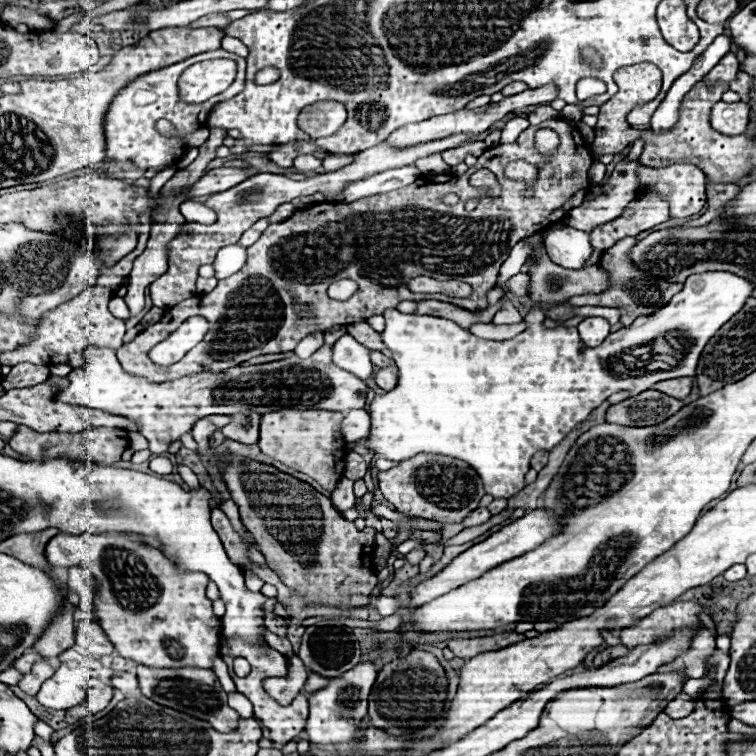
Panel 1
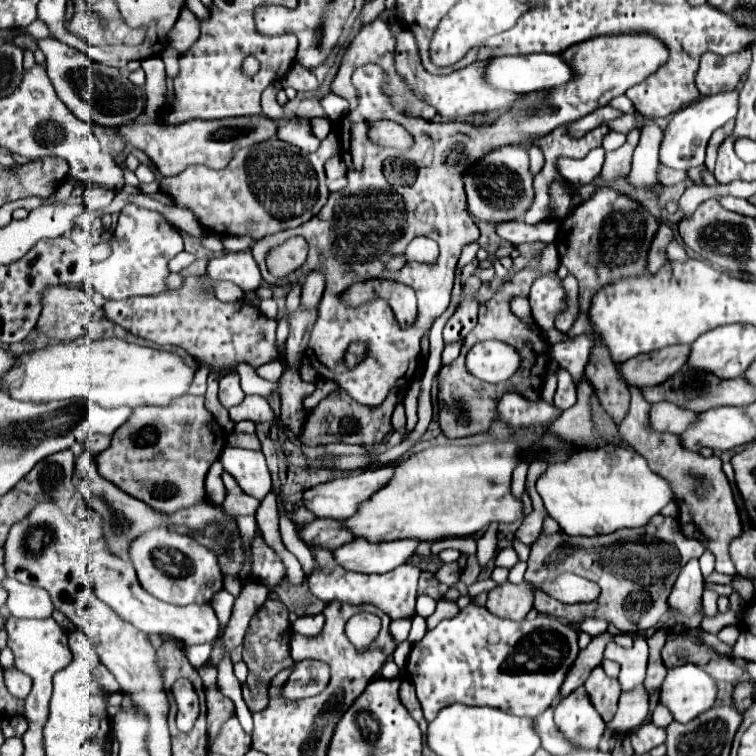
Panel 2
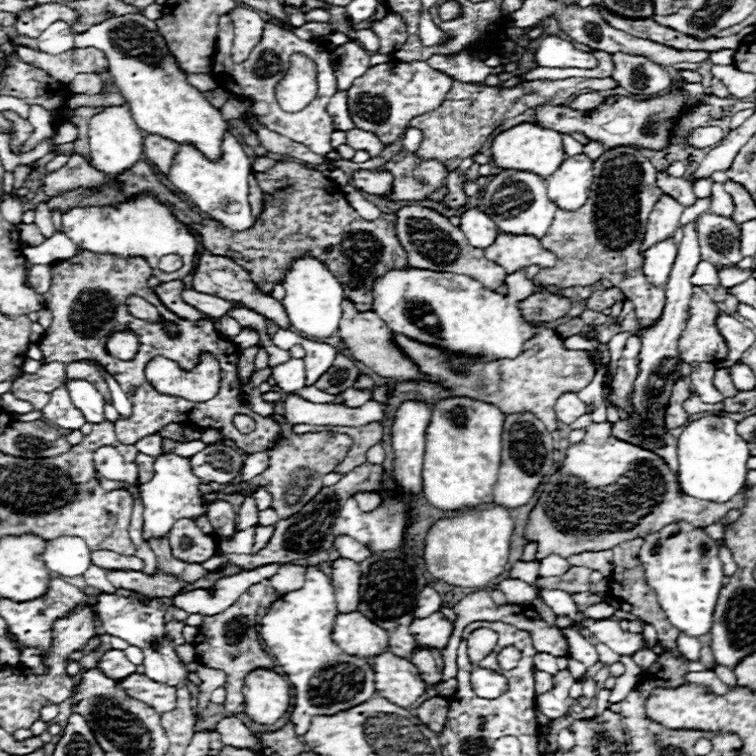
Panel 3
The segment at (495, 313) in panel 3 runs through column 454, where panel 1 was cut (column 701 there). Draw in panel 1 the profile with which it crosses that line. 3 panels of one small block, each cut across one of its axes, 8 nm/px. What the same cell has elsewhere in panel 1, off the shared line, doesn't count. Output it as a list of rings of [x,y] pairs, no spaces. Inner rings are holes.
[[[730,272],[694,274],[684,282],[682,292],[678,292],[666,306],[662,306],[662,310],[648,316],[638,316],[628,328],[612,332],[596,348],[584,346],[576,328],[544,328],[544,314],[538,304],[532,306],[530,314],[526,316],[530,328],[510,340],[500,342],[478,338],[444,318],[386,310],[386,330],[382,332],[382,340],[392,350],[392,358],[398,366],[400,378],[394,390],[376,396],[370,402],[370,434],[362,442],[366,444],[366,448],[372,448],[378,458],[386,458],[392,462],[404,462],[418,454],[442,454],[458,458],[478,472],[486,494],[492,494],[494,498],[512,498],[524,488],[524,476],[531,468],[532,456],[538,450],[552,450],[556,444],[560,444],[566,434],[578,422],[586,420],[588,414],[598,408],[608,396],[616,392],[628,392],[630,396],[636,396],[644,390],[650,390],[654,382],[666,378],[694,376],[698,358],[706,342],[744,306],[752,290],[754,286],[750,282]],[[660,336],[676,338],[674,350],[680,350],[682,354],[678,366],[636,376],[634,370],[626,366],[622,356],[630,354],[638,346],[652,344]]]

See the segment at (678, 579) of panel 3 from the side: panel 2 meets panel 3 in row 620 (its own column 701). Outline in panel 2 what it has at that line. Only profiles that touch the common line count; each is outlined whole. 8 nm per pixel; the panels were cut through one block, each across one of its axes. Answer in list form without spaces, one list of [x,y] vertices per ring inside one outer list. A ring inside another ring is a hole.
[[[682,664],[668,670],[658,700],[672,712],[676,722],[690,722],[714,706],[716,690],[716,682],[702,668]]]

